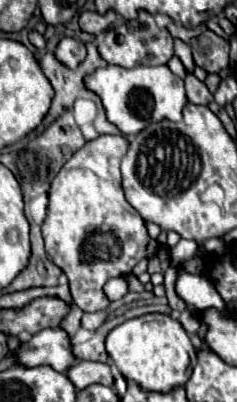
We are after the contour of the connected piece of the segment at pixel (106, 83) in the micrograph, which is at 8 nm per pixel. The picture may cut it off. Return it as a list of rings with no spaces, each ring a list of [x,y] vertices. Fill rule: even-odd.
[[[108,65],[104,69],[96,69],[92,75],[86,75],[84,81],[90,91],[100,95],[108,121],[112,121],[124,135],[140,133],[152,121],[182,121],[182,109],[188,103],[184,81],[174,75],[168,65],[140,65],[132,69]]]

